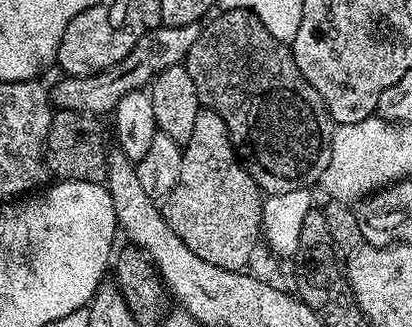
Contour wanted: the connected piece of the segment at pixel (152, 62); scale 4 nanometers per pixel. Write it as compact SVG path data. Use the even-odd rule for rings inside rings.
M197 24L185 26L158 25L152 30L147 30L134 44L134 48L118 64L106 68L97 74L87 74L85 78L71 76L61 77L61 82L51 87L50 97L56 110L66 112L78 112L79 114L91 114L93 116L111 115L115 110L118 100L135 90L144 90L156 75L161 74L166 68L179 66L185 61L198 41L201 27Z

